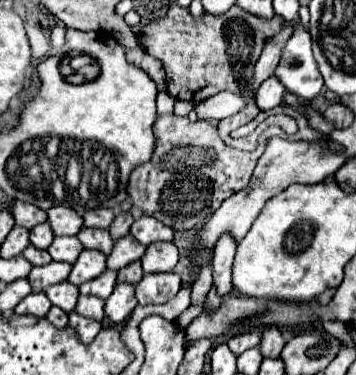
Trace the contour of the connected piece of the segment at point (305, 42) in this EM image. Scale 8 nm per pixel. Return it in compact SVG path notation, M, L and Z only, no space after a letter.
M297 19L291 27L293 35L287 39L283 47L281 61L275 69L275 77L283 83L283 87L289 93L309 101L315 95L319 95L323 79L311 53L309 31L303 27L301 19Z

